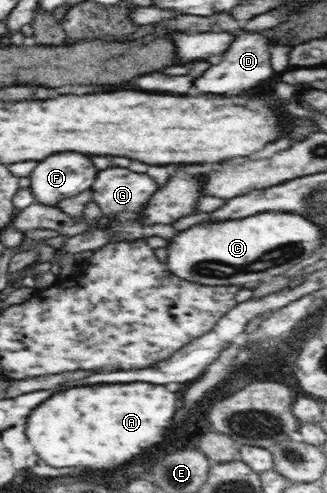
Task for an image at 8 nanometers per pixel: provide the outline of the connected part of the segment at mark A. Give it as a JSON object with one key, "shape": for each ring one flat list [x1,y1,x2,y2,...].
{"shape":[[129,382,129,384,91,384,55,392,39,404,25,420,25,432,37,456,55,468,87,466,91,470,107,470,119,466,135,456,149,452,163,442,165,430,171,426,175,414,175,394,161,384]]}

